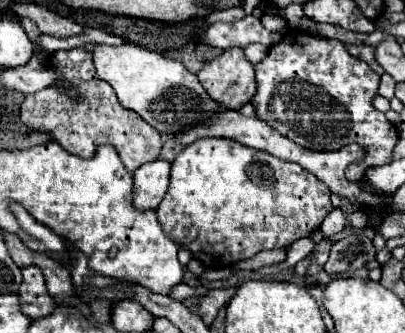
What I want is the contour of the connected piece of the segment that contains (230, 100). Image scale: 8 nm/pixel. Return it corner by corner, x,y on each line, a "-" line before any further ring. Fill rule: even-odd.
228,48
228,50
224,50
222,56
204,64
204,68
198,72
198,80
212,100
216,100
222,106
228,106
230,110
240,110
256,94
254,66
246,60
242,48

